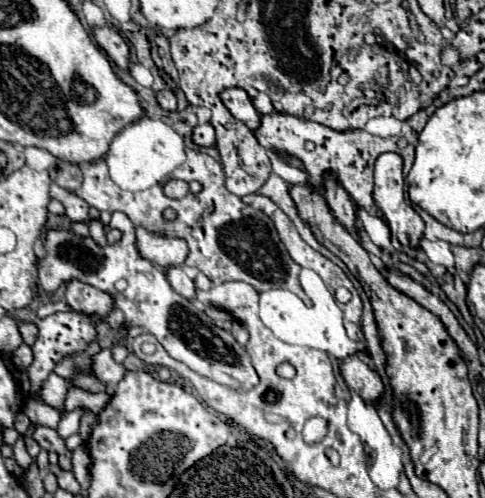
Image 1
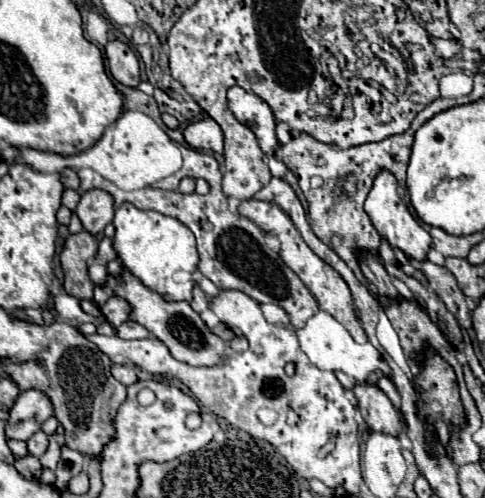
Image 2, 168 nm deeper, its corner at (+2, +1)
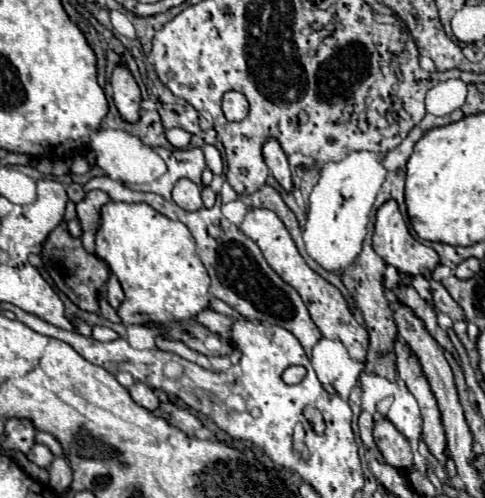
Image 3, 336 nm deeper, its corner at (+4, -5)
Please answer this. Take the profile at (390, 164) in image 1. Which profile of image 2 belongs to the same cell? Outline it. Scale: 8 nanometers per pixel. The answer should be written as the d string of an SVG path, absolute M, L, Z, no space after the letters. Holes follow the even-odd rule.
M380 172L374 180L374 186L366 198L366 204L364 204L374 228L378 230L378 234L392 246L392 248L400 248L406 256L414 258L414 260L426 260L428 256L428 250L432 248L432 240L430 240L430 234L420 228L420 224L414 220L414 216L410 214L408 206L402 202L402 198L398 196L398 182L396 178L390 174L390 172Z

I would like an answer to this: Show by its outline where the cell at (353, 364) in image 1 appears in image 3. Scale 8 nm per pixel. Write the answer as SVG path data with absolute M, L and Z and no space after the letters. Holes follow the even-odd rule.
M388 418L374 422L374 442L388 464L400 470L412 470L410 442L396 430L396 426Z

